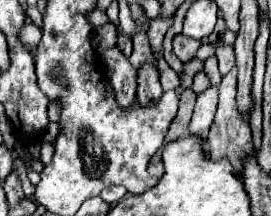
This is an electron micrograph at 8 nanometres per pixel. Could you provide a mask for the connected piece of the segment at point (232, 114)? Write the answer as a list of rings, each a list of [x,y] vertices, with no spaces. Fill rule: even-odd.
[[[235,66],[229,74],[223,76],[219,84],[219,108],[209,130],[209,154],[213,160],[229,158],[233,168],[241,172],[241,158],[253,150],[251,128],[243,122],[239,108],[237,108],[237,72]]]

